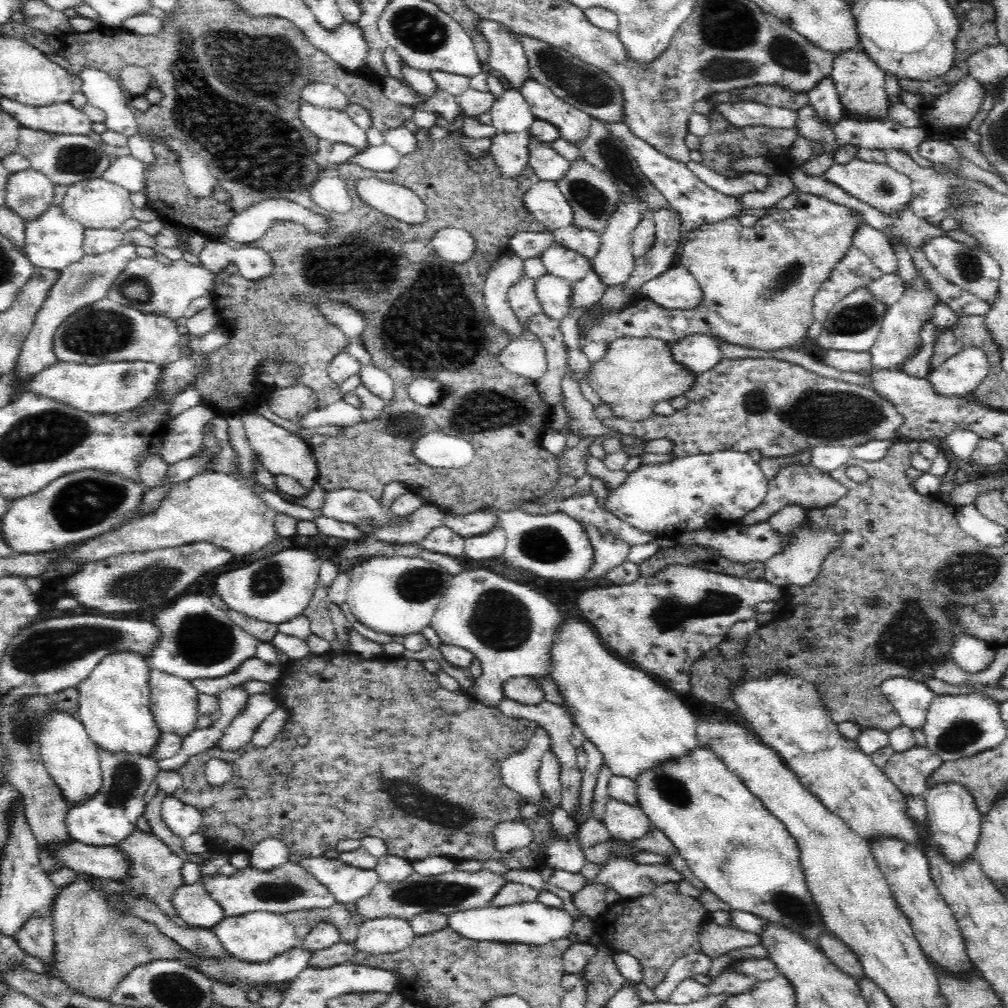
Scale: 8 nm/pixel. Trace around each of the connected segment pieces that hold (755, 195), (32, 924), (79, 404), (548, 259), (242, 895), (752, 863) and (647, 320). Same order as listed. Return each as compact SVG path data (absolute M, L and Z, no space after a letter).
M788 174L773 175L764 191L750 191L742 194L745 209L768 209L784 200L795 190L792 178Z
M51 916L46 918L30 918L30 921L26 922L21 932L17 934L16 940L20 943L20 947L26 950L26 952L33 954L34 956L41 958L42 961L46 961L50 965L50 970L53 966L53 948L54 948L54 931L52 930Z
M142 361L103 362L96 366L58 362L56 366L50 366L48 370L34 376L28 388L36 396L54 400L86 415L120 417L137 410L150 398L150 394L154 394L163 367Z
M556 242L542 254L541 261L546 265L549 275L568 280L572 284L584 279L593 270L592 262Z
M294 861L270 870L247 866L229 877L217 874L216 880L206 882L204 887L222 905L226 917L254 912L271 912L286 916L288 913L302 910L328 908L337 903L328 887Z
M701 745L701 748L698 751L695 751L690 757L687 757L687 759L650 770L649 773L642 774L638 780L634 780L638 783L638 786L636 786L636 793L638 793L638 805L640 808L646 813L650 822L656 825L657 829L660 829L668 835L668 838L676 845L678 854L686 859L690 870L704 883L706 889L714 892L722 902L726 902L728 906L731 906L732 911L742 910L742 912L756 914L758 917L764 918L766 922L770 922L772 925L781 926L790 932L798 933L806 942L818 946L822 934L826 934L828 930L824 919L822 919L822 913L820 913L818 905L816 905L812 894L809 892L809 886L808 883L806 883L806 875L804 874L804 867L802 867L802 851L800 851L798 841L792 837L784 822L778 819L772 811L768 810L768 807L764 805L762 800L756 797L756 795L748 789L745 782L742 781L738 775L734 774L734 772L730 771L730 769L728 769L729 767L722 762L710 748Z
M801 194L799 204L794 209L766 215L752 226L742 226L738 219L700 226L698 230L692 230L688 234L682 256L675 262L684 266L701 285L702 300L697 307L668 310L638 295L625 307L602 313L592 326L581 330L581 334L587 340L606 343L626 337L654 338L670 346L690 334L705 334L714 340L743 346L756 352L806 350L810 342L808 330L816 322L814 297L852 245L858 218L860 213L856 215L854 210L834 204L826 198Z

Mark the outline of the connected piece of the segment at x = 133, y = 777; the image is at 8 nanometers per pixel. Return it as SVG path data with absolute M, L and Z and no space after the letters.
M99 751L104 786L98 796L69 809L67 829L74 841L86 846L118 846L137 829L136 822L146 814L146 790L155 780L159 767L155 759L108 755Z

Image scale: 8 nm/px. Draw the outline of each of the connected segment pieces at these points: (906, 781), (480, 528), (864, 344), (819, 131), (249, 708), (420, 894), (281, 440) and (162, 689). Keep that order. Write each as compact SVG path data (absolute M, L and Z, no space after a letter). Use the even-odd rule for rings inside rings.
M912 748L895 753L884 766L885 775L905 794L922 797L930 775L943 761L928 748Z
M484 507L476 512L465 515L446 514L443 518L442 526L457 534L462 540L470 538L470 536L478 536L490 530L499 520L493 512L489 512L491 508Z
M868 287L856 289L834 306L834 310L828 314L826 322L822 323L824 330L816 343L827 350L869 351L880 336L882 322L888 308L889 306L880 301Z
M808 104L800 107L795 112L795 124L793 128L797 130L798 137L810 141L818 139L819 142L823 142L823 146L825 146L827 152L834 153L834 148L836 148L834 129L826 124L822 124Z
M271 692L250 695L246 708L224 729L218 748L243 748L251 742L256 727L279 706Z
M457 869L438 876L424 876L412 871L410 876L399 881L378 881L371 892L356 900L351 907L363 921L376 920L377 918L412 918L423 912L441 912L447 915L454 912L488 906L492 898L498 894L498 890L506 883L501 874L488 870L478 872L458 871Z
M247 411L240 416L249 443L257 452L262 466L274 476L287 476L298 480L300 484L306 486L309 492L311 486L317 481L318 471L317 462L308 440L296 437L291 431L273 423L255 411Z
M150 669L150 709L162 732L183 737L192 732L198 718L199 691L190 681Z

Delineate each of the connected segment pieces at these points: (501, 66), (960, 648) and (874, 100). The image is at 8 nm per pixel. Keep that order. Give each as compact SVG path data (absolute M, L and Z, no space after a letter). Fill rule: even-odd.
M482 19L480 31L488 39L491 51L488 63L498 70L510 84L512 90L522 90L526 80L531 78L529 62L519 43L517 34L498 22Z
M963 635L957 638L952 650L952 659L960 670L968 674L976 674L976 672L982 672L982 670L990 668L995 660L995 652L996 647L975 640L975 638L968 637L968 635Z
M850 50L834 58L833 79L834 88L844 116L854 120L886 120L889 112L889 102L884 90L884 72L863 50Z

